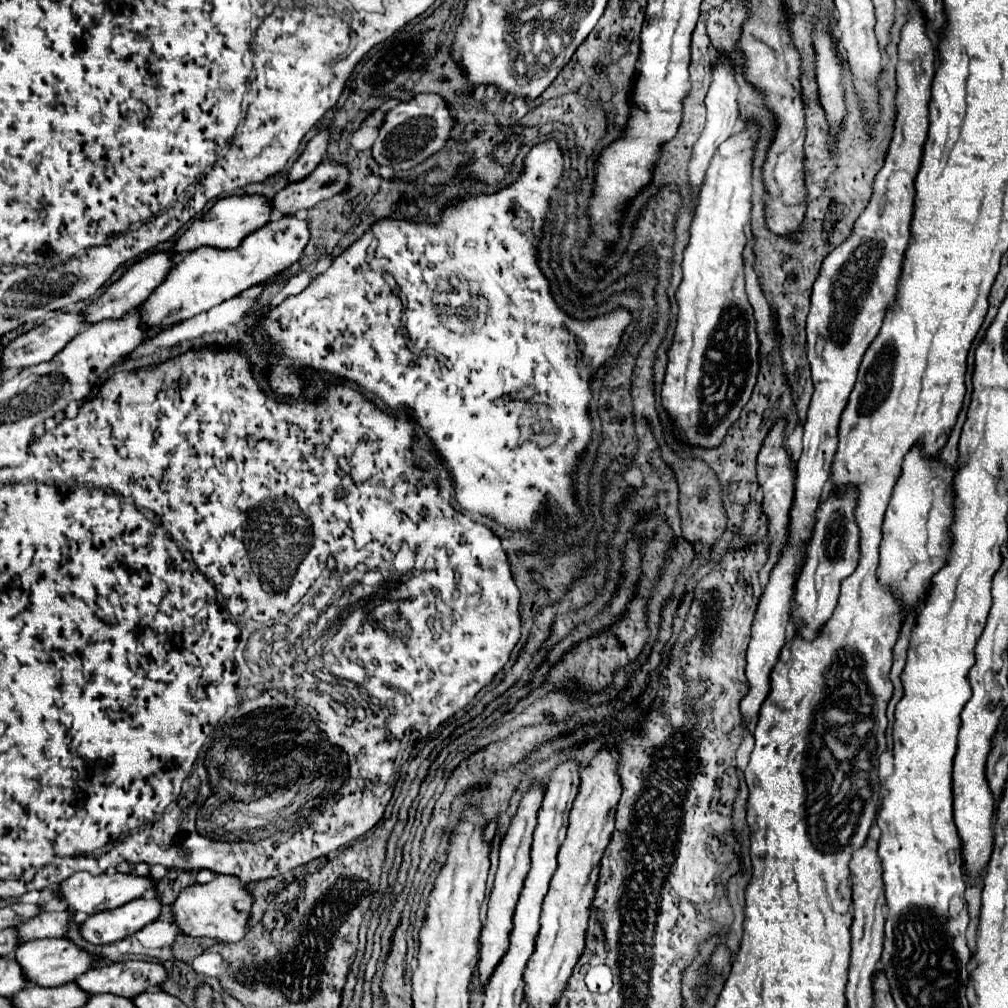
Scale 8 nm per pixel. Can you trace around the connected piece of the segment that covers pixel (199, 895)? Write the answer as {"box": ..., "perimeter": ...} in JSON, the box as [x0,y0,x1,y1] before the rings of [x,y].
{"box":[173,876,255,942],"perimeter":[[[217,876],[207,884],[187,886],[173,904],[175,922],[183,934],[207,936],[221,942],[237,942],[245,936],[245,928],[251,916],[251,906],[255,898],[247,884],[241,884],[235,876]]]}

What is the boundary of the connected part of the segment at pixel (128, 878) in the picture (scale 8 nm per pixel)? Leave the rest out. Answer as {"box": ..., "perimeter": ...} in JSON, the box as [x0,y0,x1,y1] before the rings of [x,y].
{"box":[59,872,157,914],"perimeter":[[[77,872],[71,878],[67,878],[65,882],[61,882],[59,892],[61,892],[61,898],[69,904],[71,910],[97,914],[97,912],[103,912],[103,910],[119,908],[119,906],[123,906],[123,904],[127,904],[135,898],[141,898],[141,894],[147,892],[149,888],[155,888],[155,884],[157,882],[149,876],[135,876],[135,874],[123,874],[123,872],[93,876],[89,872]]]}

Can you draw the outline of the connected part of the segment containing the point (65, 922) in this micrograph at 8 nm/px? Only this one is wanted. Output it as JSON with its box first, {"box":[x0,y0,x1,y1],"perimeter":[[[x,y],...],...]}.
{"box":[17,910,73,940],"perimeter":[[[69,910],[65,912],[41,912],[39,916],[23,922],[17,926],[21,932],[21,940],[33,940],[33,938],[63,938],[69,932],[69,922],[73,920],[73,914]]]}

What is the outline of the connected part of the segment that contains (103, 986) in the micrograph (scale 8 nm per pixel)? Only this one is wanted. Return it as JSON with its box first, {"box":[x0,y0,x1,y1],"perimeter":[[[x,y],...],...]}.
{"box":[75,962,165,998],"perimeter":[[[115,962],[81,974],[75,980],[87,994],[111,992],[125,998],[137,998],[147,988],[165,982],[165,968],[157,962]]]}

